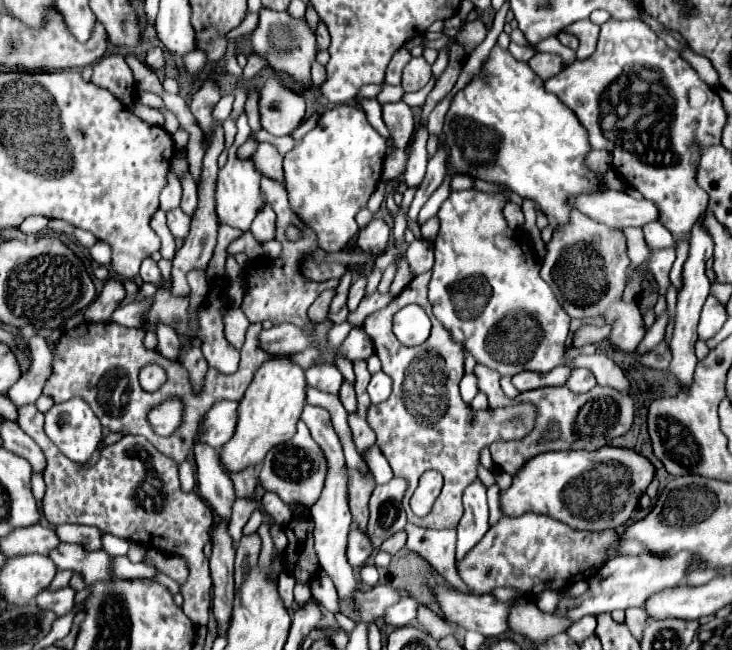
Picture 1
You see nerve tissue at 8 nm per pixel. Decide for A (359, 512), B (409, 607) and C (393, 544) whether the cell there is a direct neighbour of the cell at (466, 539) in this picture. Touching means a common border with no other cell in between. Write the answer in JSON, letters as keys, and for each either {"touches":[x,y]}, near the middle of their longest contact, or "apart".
{"A":"apart","B":"apart","C":"apart"}

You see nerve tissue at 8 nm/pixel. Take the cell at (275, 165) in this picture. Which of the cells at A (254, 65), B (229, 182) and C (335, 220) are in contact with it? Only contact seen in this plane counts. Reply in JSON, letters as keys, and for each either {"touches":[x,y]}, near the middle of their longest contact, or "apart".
{"A":"apart","B":{"touches":[254,167]},"C":{"touches":[283,171]}}

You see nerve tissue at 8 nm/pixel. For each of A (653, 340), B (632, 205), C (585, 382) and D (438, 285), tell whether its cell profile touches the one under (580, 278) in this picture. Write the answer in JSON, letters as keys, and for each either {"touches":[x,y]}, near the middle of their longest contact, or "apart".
{"A":{"touches":[640,341]},"B":{"touches":[595,220]},"C":"apart","D":{"touches":[553,293]}}

